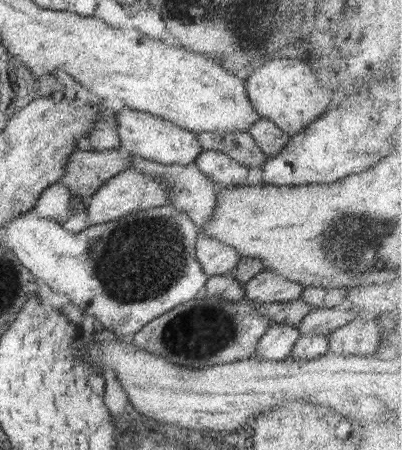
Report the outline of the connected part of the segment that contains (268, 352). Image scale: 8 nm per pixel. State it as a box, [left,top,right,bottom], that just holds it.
[255,324,301,361]

